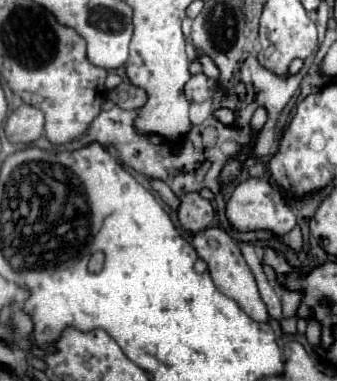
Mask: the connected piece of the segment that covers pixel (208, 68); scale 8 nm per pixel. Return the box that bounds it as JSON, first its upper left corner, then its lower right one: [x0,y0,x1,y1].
[197,56,219,84]

